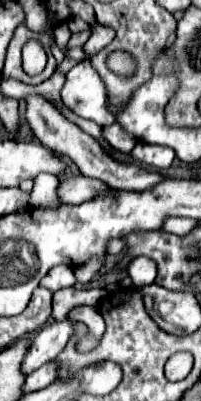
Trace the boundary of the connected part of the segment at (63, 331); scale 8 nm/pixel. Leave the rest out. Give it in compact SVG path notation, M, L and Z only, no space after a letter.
M68 317L62 321L52 321L42 331L38 331L32 339L28 355L24 357L22 371L26 371L26 375L28 375L34 369L38 369L42 363L56 359L62 353L62 349L66 347L68 339L74 335L74 325L76 325L76 321Z

